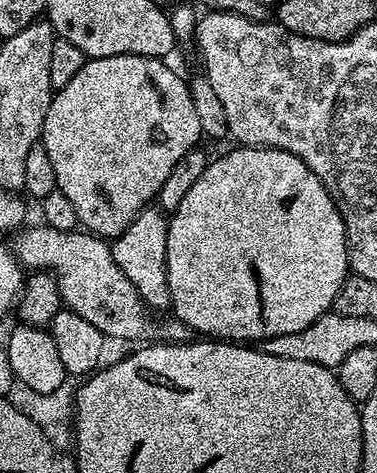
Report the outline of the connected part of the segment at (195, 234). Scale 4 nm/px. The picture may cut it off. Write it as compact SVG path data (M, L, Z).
M237 145L234 146L234 148L234 151L229 151L226 155L219 156L218 159L216 156L216 158L207 165L207 169L203 169L203 174L199 176L199 181L195 181L195 185L191 185L191 189L187 189L187 193L183 196L183 201L179 201L179 209L175 209L168 216L167 281L169 282L169 301L172 314L179 321L186 323L186 325L189 326L190 332L197 334L198 331L198 333L201 334L198 336L208 337L213 341L232 341L238 345L257 345L260 344L263 339L283 337L283 333L299 333L299 329L307 329L307 325L311 325L311 321L315 321L332 308L335 297L343 285L343 281L349 278L351 274L349 270L349 250L347 249L347 237L345 236L343 217L339 213L335 201L327 193L323 181L319 181L319 177L315 177L315 173L311 173L311 169L307 169L307 165L299 157L295 157L295 153L287 153L283 149L271 149L270 147L243 147Z

